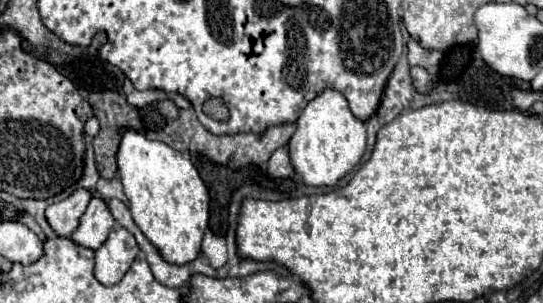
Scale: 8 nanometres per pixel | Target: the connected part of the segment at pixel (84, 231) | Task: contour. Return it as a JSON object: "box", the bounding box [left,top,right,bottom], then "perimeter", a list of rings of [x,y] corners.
{"box":[71,199,115,251],"perimeter":[[[91,199],[87,211],[79,221],[79,229],[71,235],[71,239],[81,247],[97,251],[105,243],[113,225],[115,221],[107,209],[107,203],[103,199]]]}

